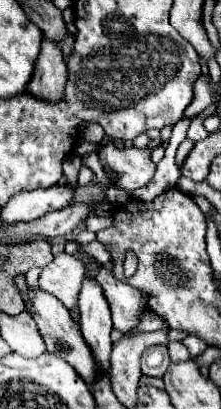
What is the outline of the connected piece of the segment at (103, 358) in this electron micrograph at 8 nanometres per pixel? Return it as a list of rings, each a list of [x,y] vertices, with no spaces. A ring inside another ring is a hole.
[[[75,239],[67,241],[65,251],[71,255],[81,255],[87,259],[89,273],[83,279],[83,287],[79,291],[79,327],[93,349],[93,355],[97,359],[97,365],[103,373],[109,369],[109,353],[111,353],[111,313],[109,313],[109,303],[103,295],[101,285],[95,283],[95,275],[101,269],[101,263],[93,259],[89,253],[83,251],[83,245],[77,243]]]

